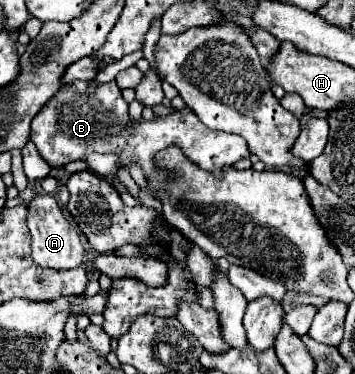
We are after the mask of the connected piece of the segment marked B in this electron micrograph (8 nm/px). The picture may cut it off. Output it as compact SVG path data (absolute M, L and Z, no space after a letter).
M74 81L60 87L60 91L32 119L32 143L40 151L42 159L54 169L72 161L86 161L88 169L102 177L110 177L112 181L118 181L118 169L138 163L154 199L160 199L158 191L166 191L172 179L170 171L156 165L158 151L166 147L180 147L194 165L214 173L218 179L224 173L224 165L234 165L236 161L250 157L248 143L242 141L240 135L206 129L188 107L152 121L132 121L128 115L128 103L124 101L116 81Z

